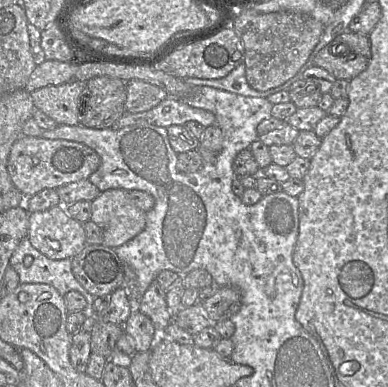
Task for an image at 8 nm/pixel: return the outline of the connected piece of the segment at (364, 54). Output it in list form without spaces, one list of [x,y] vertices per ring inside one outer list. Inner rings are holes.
[[[346,32],[320,50],[314,65],[325,69],[336,79],[350,81],[367,68],[370,60],[369,35]]]

